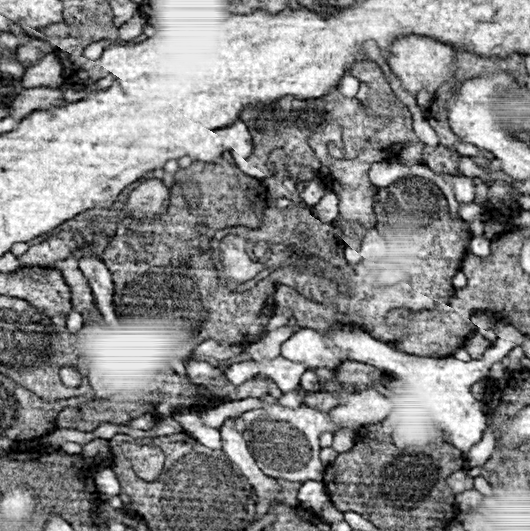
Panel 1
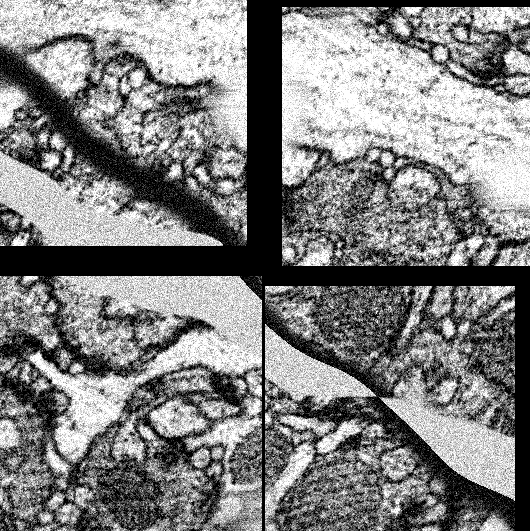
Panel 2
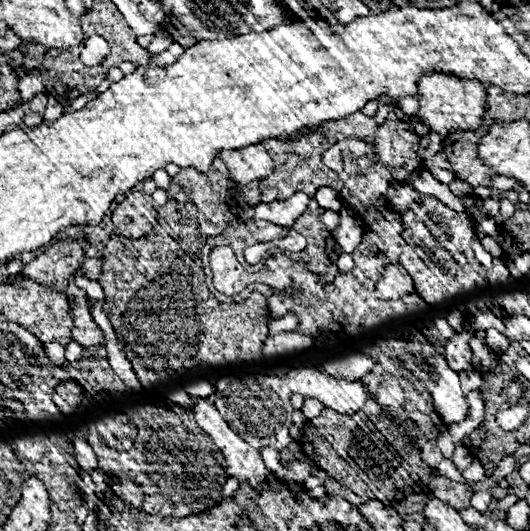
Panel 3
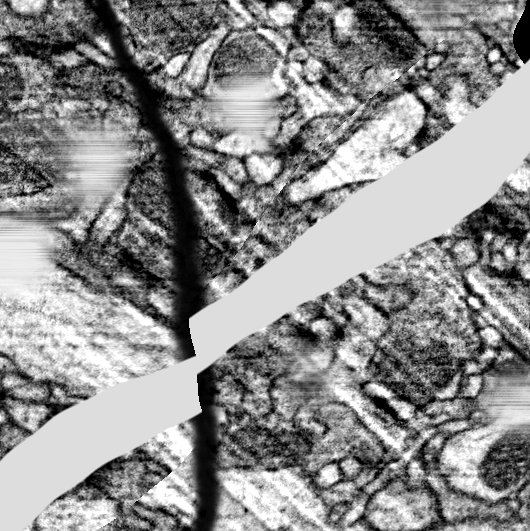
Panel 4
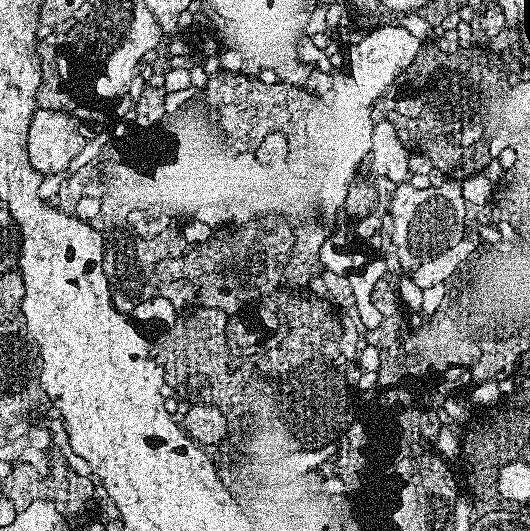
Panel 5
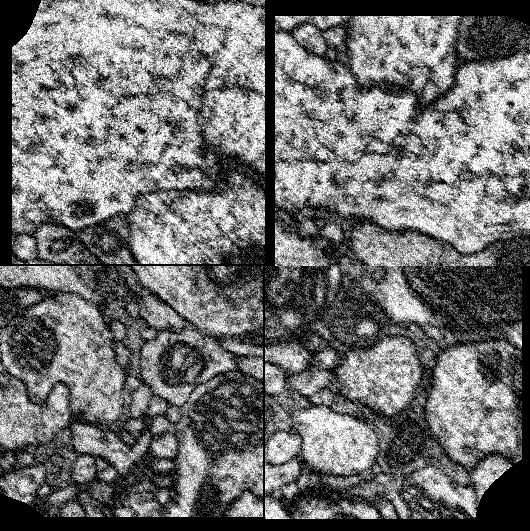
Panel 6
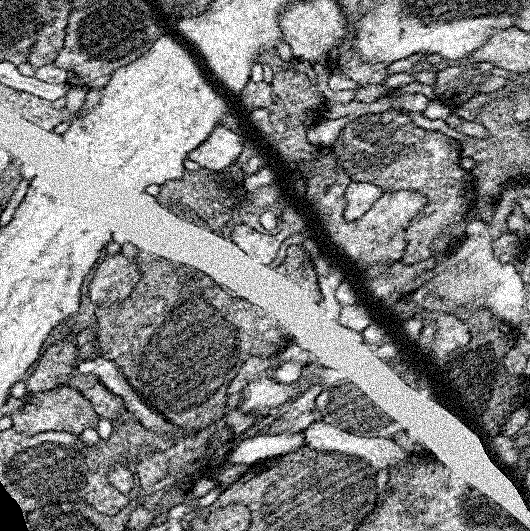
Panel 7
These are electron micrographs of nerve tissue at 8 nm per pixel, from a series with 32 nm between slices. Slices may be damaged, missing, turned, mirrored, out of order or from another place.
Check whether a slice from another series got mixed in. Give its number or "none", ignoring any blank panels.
6

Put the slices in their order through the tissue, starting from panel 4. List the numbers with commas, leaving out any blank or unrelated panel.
4, 5, 1, 2, 7, 3

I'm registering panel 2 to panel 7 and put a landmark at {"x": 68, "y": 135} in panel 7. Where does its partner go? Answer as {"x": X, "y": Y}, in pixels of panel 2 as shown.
{"x": 423, "y": 55}

